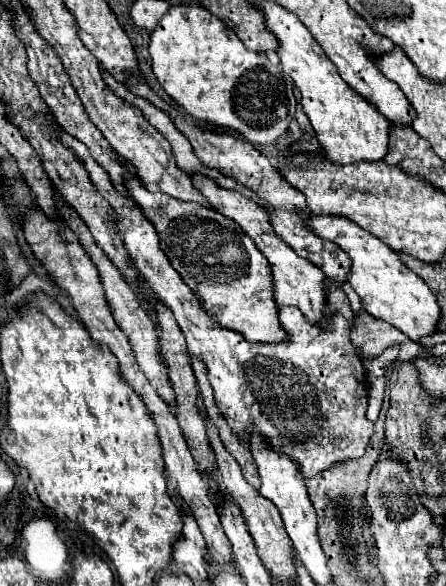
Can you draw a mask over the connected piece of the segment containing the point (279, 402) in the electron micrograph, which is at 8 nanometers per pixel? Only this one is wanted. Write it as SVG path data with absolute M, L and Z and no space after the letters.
M58 125L54 127L54 133L60 139L60 143L64 143L70 151L74 151L74 155L78 155L82 159L82 165L86 165L86 171L90 175L90 181L94 183L94 189L110 203L110 207L114 211L112 221L116 223L118 235L124 241L124 247L132 259L132 265L140 271L140 275L144 277L148 287L174 311L174 317L186 335L190 355L198 355L206 363L208 379L214 389L214 399L218 401L218 407L220 407L222 415L226 415L226 421L234 429L234 433L240 433L240 427L242 427L242 431L248 437L252 431L264 435L276 451L286 453L290 459L294 459L298 463L298 469L302 471L302 475L306 479L322 473L324 469L332 467L334 463L340 463L340 461L346 461L352 457L362 457L368 449L368 441L372 437L374 423L370 423L364 415L366 401L368 401L366 375L364 375L364 367L362 367L362 357L358 355L356 347L350 341L354 313L350 309L350 303L348 303L348 297L344 295L344 291L338 287L330 287L330 307L334 307L334 319L326 319L326 327L312 327L312 323L306 323L306 317L296 307L279 307L278 319L288 335L286 341L278 341L272 345L270 343L250 343L240 333L222 329L218 323L214 323L204 313L198 297L190 291L190 287L180 279L178 271L170 265L168 257L160 249L160 239L154 231L154 225L144 219L140 207L132 199L128 199L126 195L116 191L116 187L110 183L110 177L94 161L94 157L90 155L90 151L84 143L80 143L72 135L64 133L62 127L58 127Z

